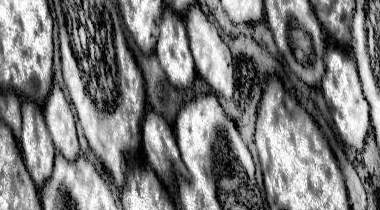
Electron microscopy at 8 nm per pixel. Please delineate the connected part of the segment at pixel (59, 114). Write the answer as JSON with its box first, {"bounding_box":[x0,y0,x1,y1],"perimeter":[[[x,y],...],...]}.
{"bounding_box":[43,83,79,161],"perimeter":[[[57,83],[53,85],[53,89],[45,101],[43,115],[45,115],[49,135],[53,139],[55,151],[61,153],[67,161],[75,161],[79,157],[75,115],[73,115],[71,105],[65,99],[65,95]]]}

